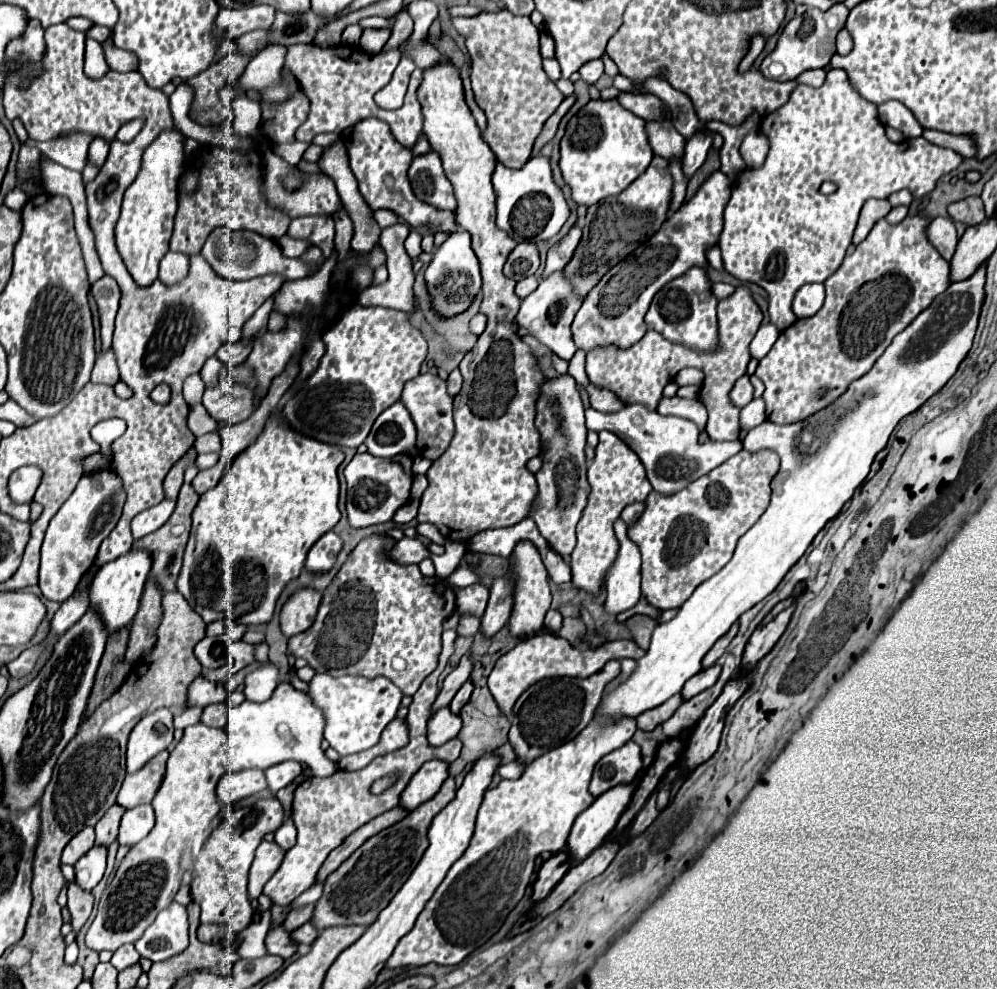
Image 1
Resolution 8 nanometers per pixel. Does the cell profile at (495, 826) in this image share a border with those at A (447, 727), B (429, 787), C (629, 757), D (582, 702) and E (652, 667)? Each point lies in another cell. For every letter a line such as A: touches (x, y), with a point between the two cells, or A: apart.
A: apart
B: apart
C: touches (598, 762)
D: touches (560, 744)
E: touches (620, 718)

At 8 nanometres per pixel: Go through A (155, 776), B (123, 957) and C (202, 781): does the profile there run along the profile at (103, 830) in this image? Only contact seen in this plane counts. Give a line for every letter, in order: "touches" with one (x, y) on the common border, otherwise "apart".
A: touches (121, 806)
B: apart
C: touches (119, 825)

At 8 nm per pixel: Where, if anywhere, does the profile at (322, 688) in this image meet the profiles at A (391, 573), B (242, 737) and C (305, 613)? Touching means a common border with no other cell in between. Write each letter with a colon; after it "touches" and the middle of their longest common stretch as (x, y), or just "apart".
A: touches (364, 677)
B: touches (319, 710)
C: apart

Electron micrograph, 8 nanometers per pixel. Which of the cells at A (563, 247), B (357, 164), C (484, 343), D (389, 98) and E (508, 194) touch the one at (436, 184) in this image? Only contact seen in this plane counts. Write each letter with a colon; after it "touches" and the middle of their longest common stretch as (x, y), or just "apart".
A: apart
B: touches (417, 194)
C: touches (447, 178)
D: apart
E: apart

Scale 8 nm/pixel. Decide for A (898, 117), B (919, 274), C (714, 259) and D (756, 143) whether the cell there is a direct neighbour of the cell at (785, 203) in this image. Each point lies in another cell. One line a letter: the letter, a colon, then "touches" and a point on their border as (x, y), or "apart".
A: touches (878, 117)
B: touches (836, 270)
C: touches (720, 256)
D: touches (766, 156)

